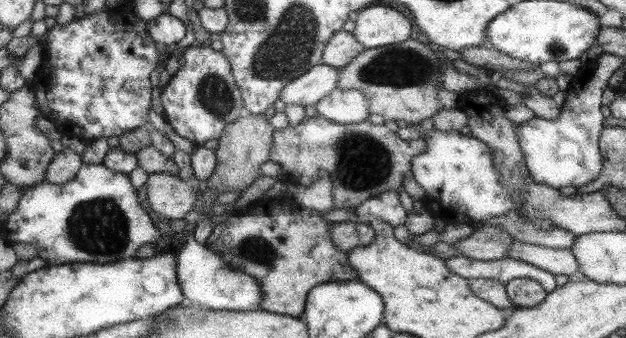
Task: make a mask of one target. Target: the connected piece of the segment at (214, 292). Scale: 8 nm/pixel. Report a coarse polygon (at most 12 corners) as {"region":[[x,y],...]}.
{"region":[[188,236],[176,255],[182,296],[203,310],[260,310],[254,277]]}

